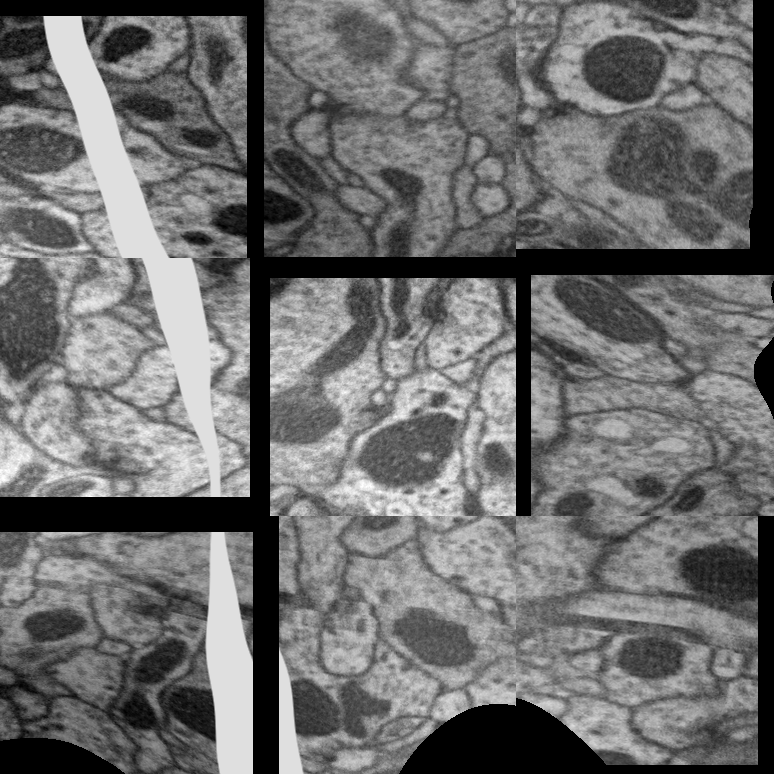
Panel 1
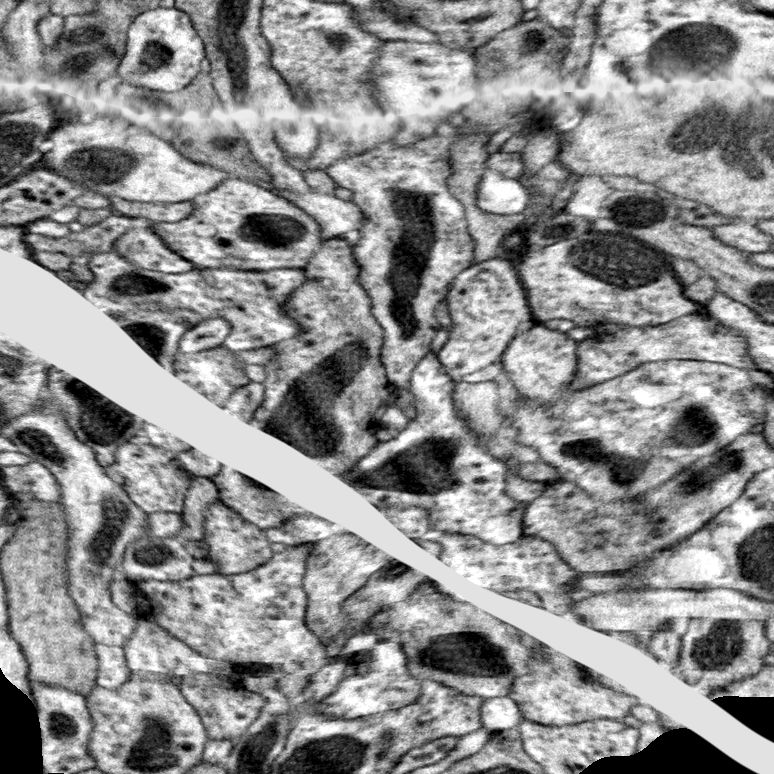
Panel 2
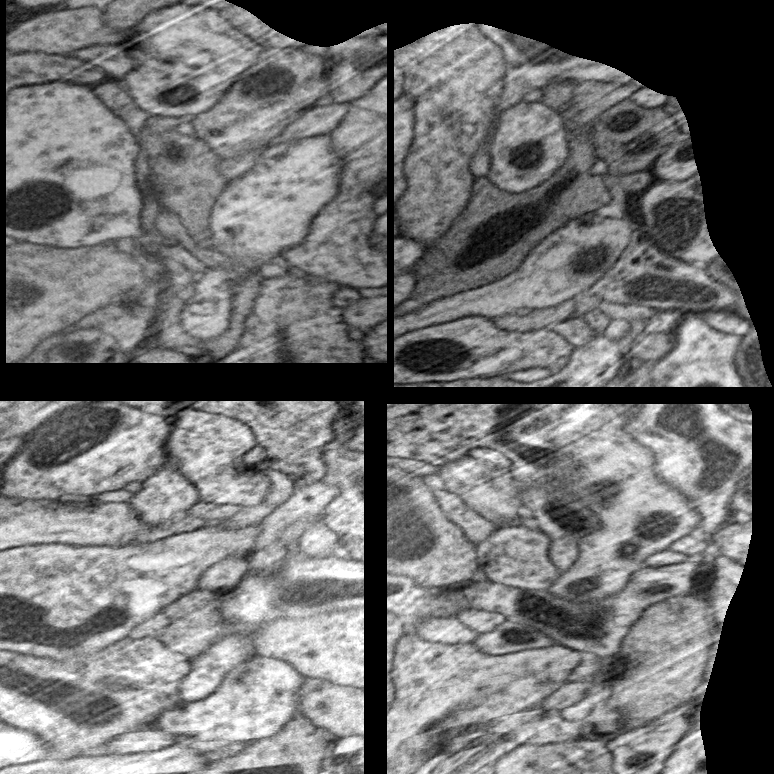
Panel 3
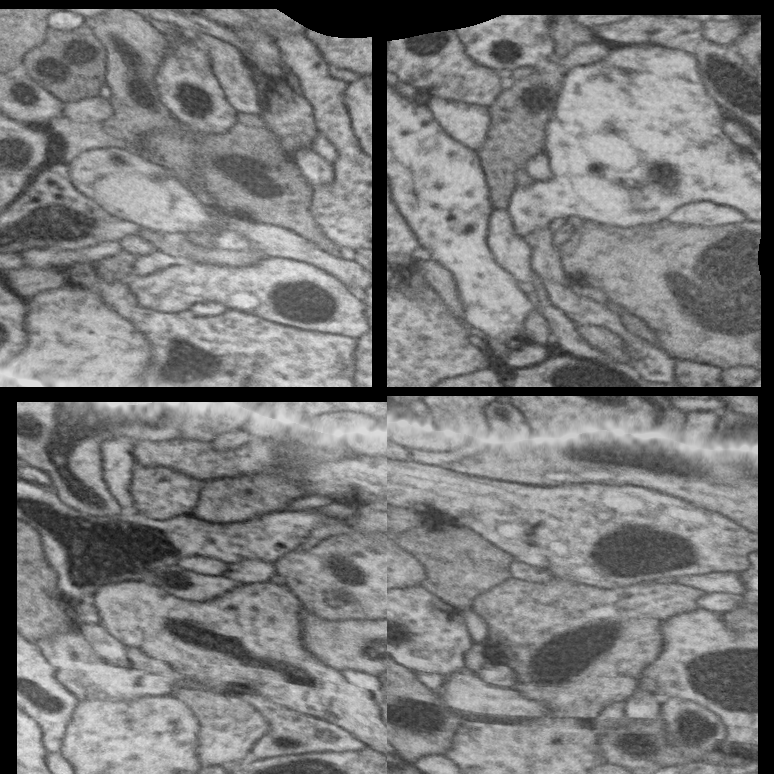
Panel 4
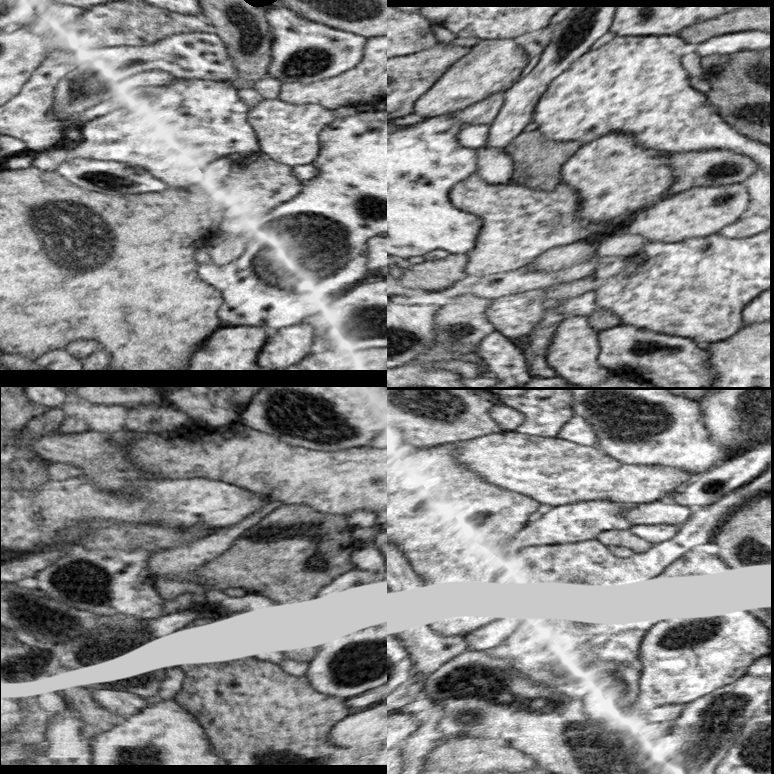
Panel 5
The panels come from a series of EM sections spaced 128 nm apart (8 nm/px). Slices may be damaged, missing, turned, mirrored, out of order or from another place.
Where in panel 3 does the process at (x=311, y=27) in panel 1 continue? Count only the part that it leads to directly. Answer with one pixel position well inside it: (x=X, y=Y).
(x=371, y=137)

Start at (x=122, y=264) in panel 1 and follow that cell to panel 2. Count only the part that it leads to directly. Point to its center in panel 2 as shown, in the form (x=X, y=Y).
(x=212, y=334)

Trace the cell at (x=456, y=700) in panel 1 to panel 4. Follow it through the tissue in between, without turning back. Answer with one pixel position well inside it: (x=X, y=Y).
(x=438, y=769)

